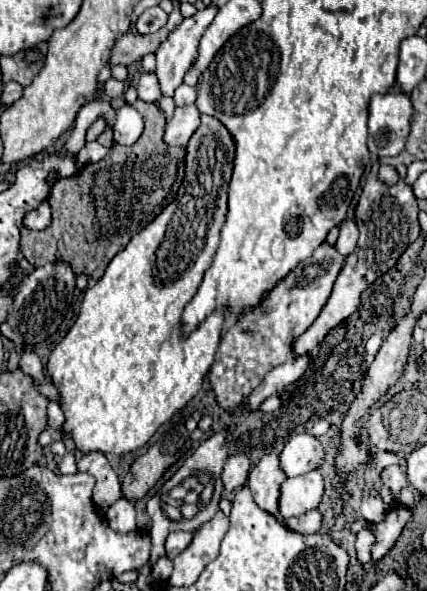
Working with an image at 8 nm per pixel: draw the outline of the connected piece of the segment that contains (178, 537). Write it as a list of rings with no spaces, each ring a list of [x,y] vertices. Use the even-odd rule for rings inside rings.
[[[171,532],[167,536],[167,540],[165,540],[165,556],[173,560],[177,554],[181,554],[187,548],[187,544],[191,542],[193,534],[195,532],[191,532],[191,534],[187,534],[187,532]]]

